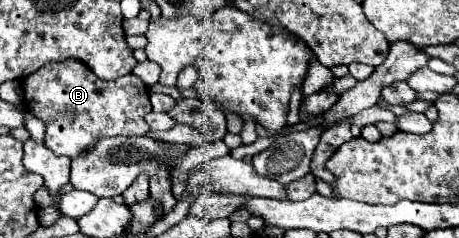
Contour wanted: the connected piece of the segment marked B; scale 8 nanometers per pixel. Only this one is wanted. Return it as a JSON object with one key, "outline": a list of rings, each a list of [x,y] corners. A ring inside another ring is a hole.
{"outline":[[[67,60],[67,62],[53,62],[49,66],[39,68],[35,74],[27,76],[23,82],[23,90],[25,90],[25,108],[45,122],[47,126],[45,144],[59,156],[75,158],[105,136],[143,136],[149,132],[149,126],[143,120],[143,116],[151,112],[149,88],[135,74],[127,74],[107,82],[97,78],[83,62]]]}

